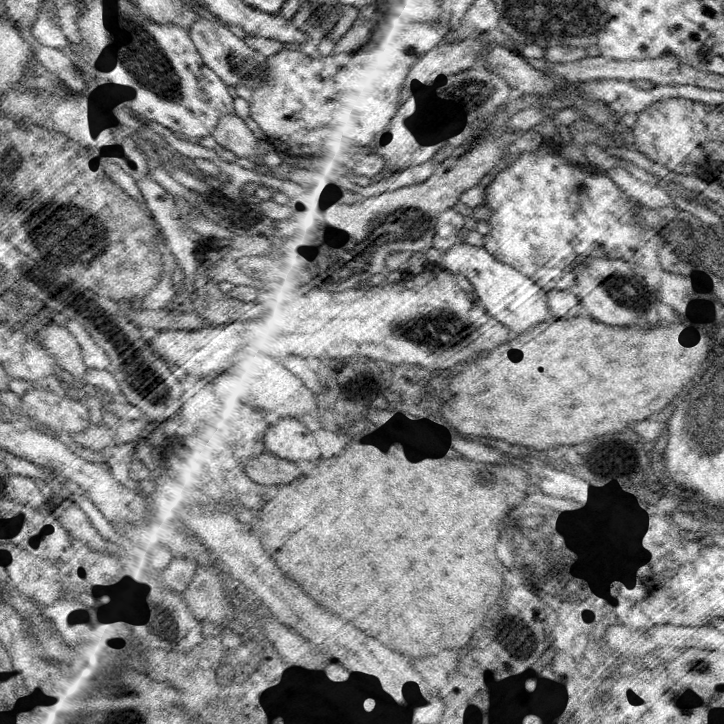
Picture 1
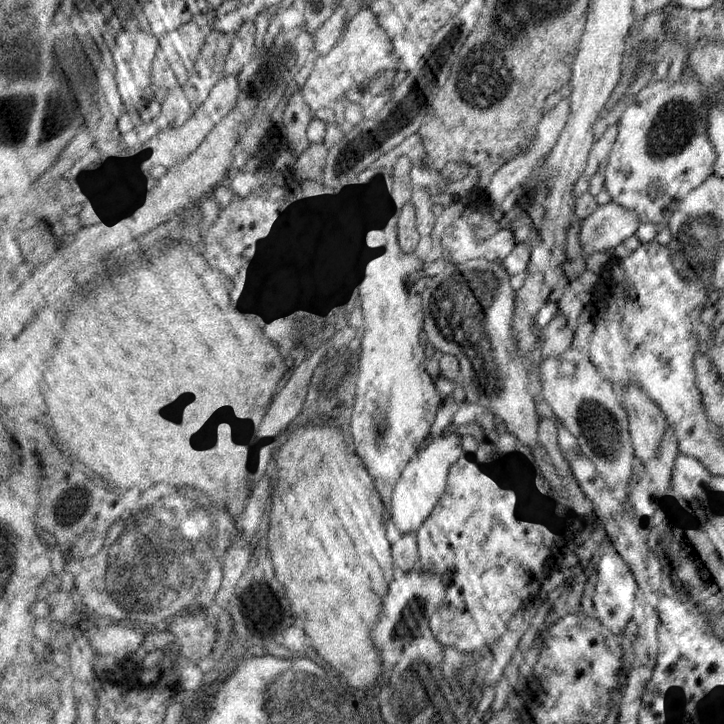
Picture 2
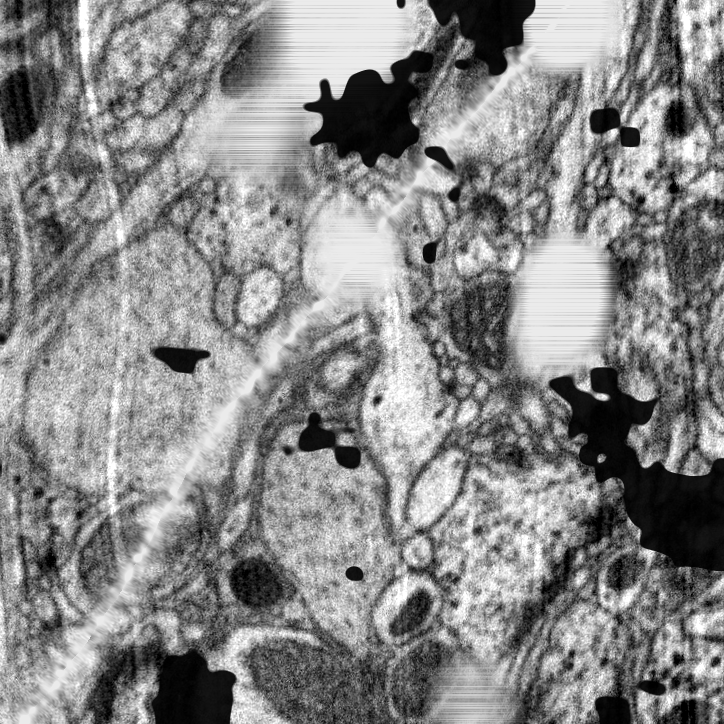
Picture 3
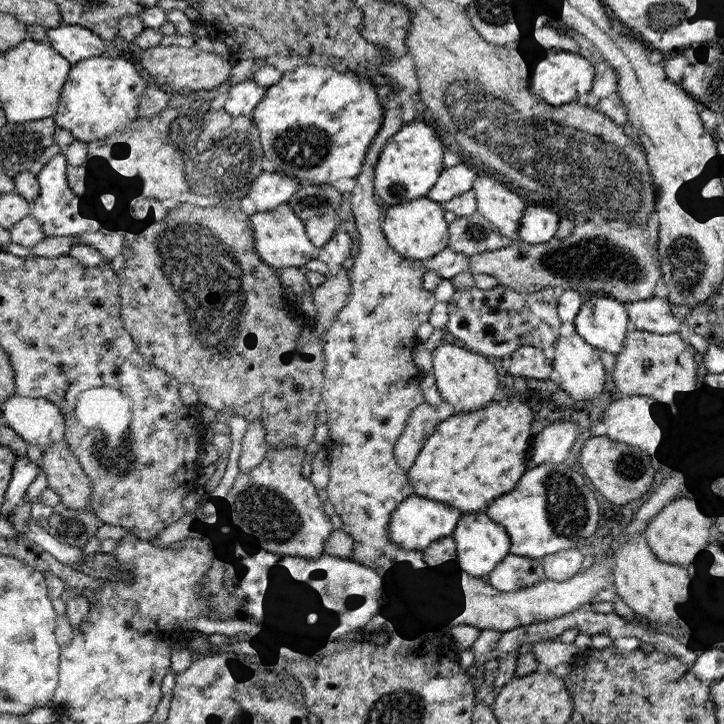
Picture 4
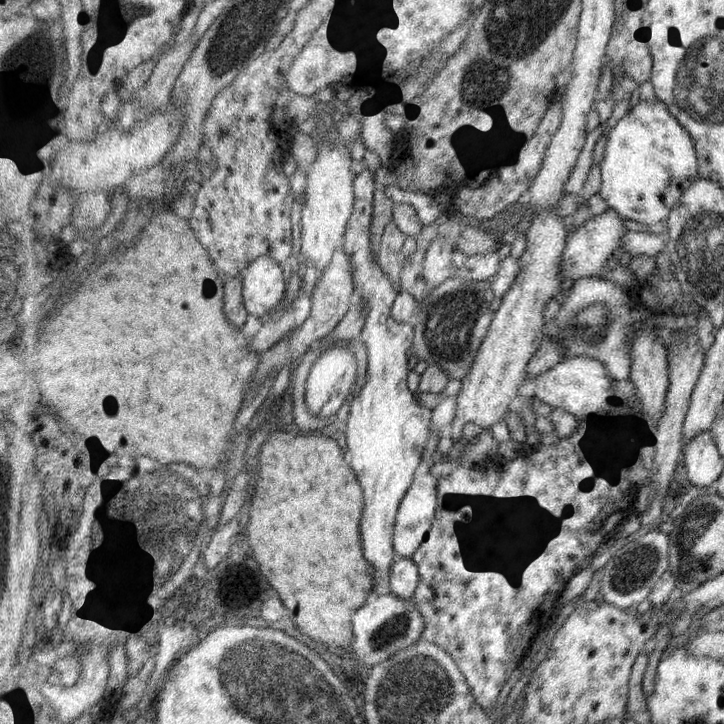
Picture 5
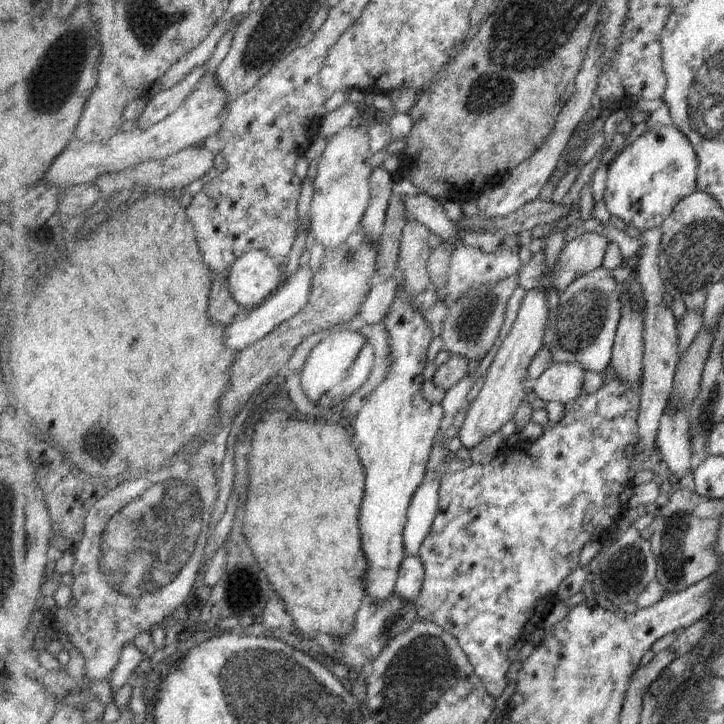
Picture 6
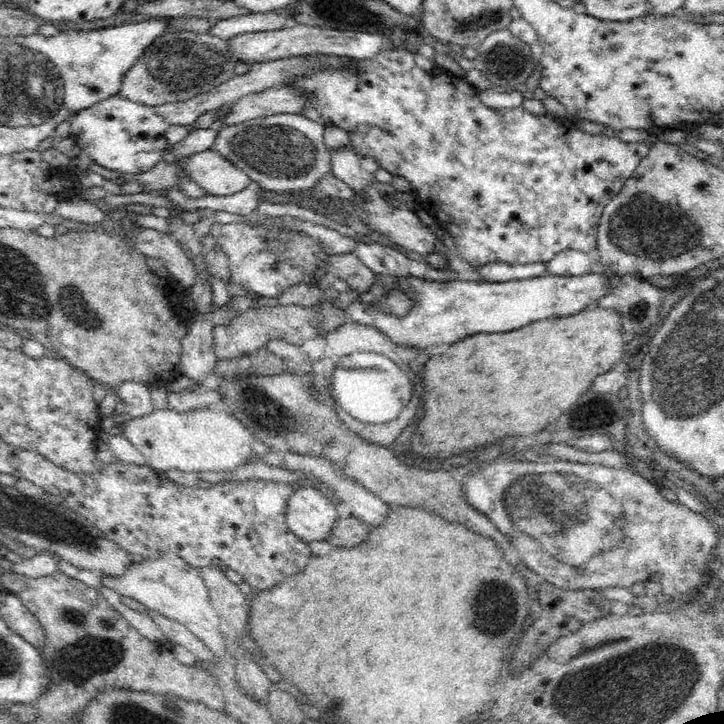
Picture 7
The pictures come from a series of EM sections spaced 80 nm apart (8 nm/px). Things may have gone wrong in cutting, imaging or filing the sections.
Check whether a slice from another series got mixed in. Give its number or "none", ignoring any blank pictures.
4

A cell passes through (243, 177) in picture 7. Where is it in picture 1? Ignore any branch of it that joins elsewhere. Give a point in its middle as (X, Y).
(233, 132)

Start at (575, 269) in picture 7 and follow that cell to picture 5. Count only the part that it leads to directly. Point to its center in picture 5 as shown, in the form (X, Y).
(404, 579)

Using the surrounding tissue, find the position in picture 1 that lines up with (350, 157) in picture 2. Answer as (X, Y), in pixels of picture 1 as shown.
(147, 378)

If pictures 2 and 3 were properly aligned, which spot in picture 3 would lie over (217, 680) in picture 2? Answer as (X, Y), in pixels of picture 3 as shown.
(215, 651)

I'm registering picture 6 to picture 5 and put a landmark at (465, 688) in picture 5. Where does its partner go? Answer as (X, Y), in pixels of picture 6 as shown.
(469, 667)

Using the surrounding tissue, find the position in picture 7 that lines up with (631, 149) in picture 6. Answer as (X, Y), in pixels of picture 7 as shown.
(93, 161)

